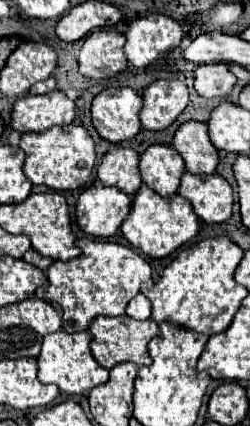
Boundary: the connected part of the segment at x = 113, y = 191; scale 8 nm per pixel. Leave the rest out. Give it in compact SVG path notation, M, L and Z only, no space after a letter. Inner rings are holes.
M90 187L76 203L76 221L86 235L112 237L126 219L132 197L116 187Z

